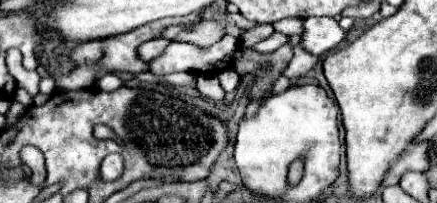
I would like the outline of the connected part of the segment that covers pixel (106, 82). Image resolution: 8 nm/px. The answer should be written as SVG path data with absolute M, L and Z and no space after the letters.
M106 74L96 82L96 88L104 90L104 92L114 92L114 90L118 90L122 86L124 86L124 80L120 76L116 76L116 74Z

